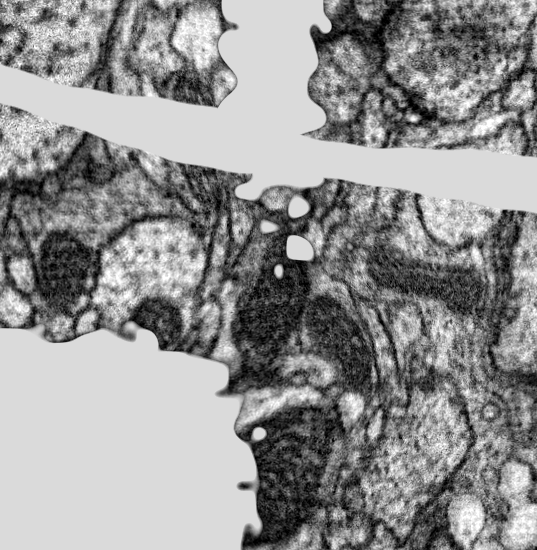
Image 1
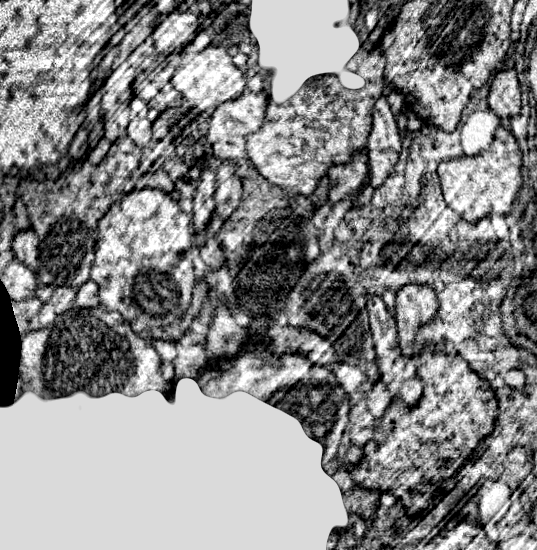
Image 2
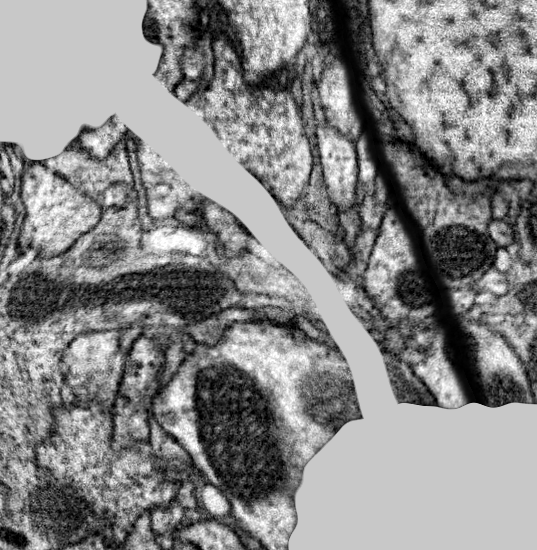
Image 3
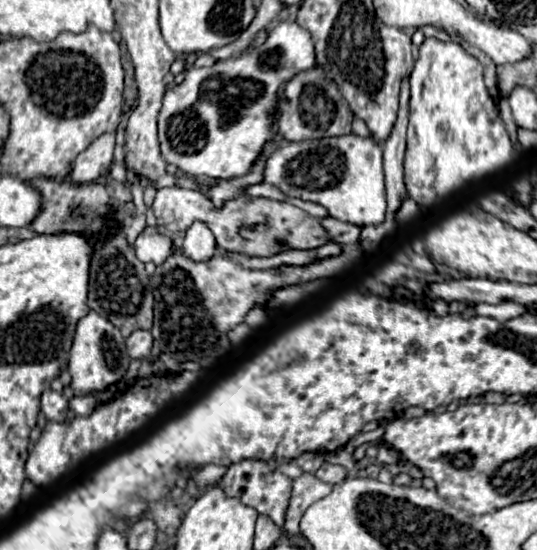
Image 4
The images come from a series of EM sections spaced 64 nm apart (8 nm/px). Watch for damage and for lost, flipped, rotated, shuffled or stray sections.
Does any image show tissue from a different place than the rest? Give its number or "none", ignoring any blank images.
4

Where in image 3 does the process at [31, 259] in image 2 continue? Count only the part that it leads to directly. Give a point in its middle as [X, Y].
[498, 231]

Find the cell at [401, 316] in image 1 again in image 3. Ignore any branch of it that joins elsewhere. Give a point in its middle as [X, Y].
[89, 363]

